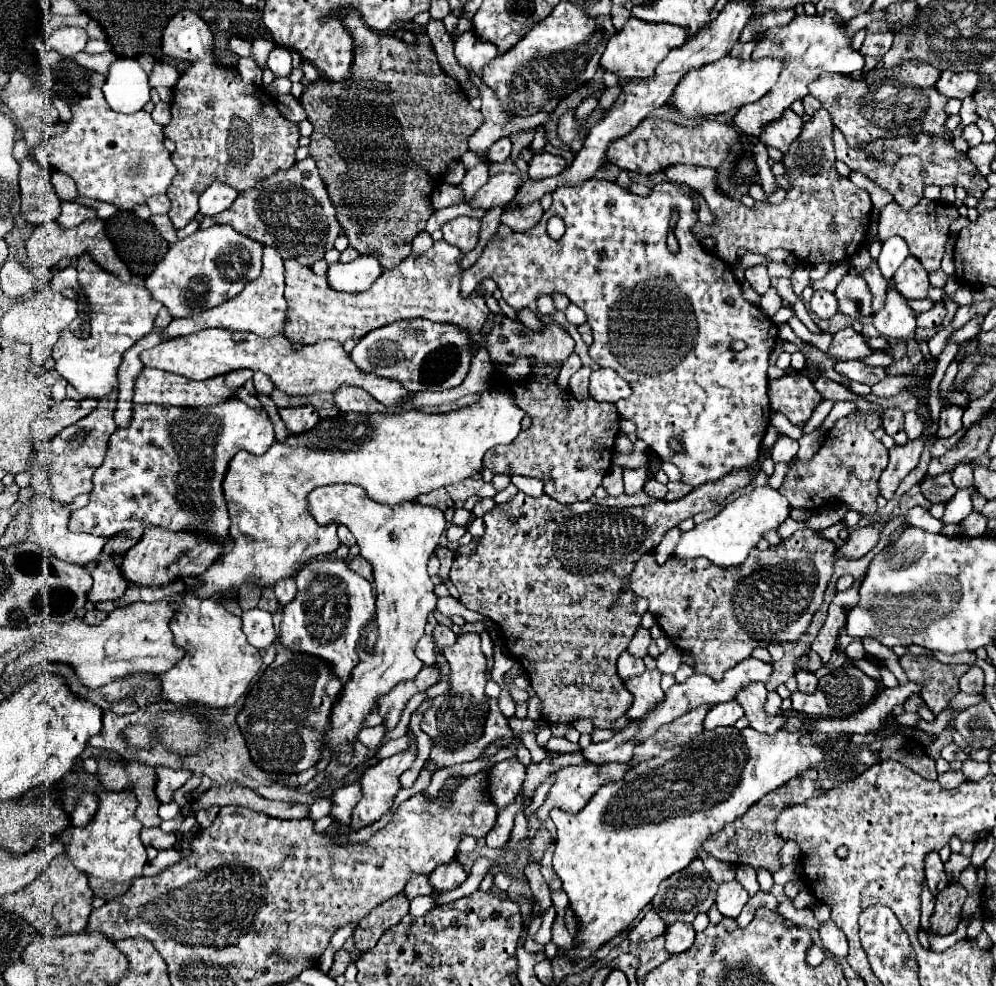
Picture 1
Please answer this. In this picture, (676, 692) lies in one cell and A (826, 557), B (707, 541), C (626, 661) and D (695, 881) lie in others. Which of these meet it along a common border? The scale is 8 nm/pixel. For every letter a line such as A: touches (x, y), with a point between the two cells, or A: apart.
A: touches (724, 673)
B: apart
C: apart
D: apart

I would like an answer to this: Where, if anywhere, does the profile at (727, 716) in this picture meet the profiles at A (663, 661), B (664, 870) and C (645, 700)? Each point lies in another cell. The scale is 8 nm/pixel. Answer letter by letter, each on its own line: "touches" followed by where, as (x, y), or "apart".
A: apart
B: touches (719, 726)
C: apart

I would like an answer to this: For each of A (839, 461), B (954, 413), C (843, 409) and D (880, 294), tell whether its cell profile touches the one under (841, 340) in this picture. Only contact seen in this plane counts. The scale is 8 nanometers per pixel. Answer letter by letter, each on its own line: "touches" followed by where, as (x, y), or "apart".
A: apart
B: apart
C: apart
D: apart

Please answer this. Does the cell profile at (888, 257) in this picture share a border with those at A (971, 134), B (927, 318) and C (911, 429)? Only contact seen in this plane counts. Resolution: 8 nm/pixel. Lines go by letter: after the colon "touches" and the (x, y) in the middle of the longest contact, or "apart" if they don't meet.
A: apart
B: apart
C: apart

